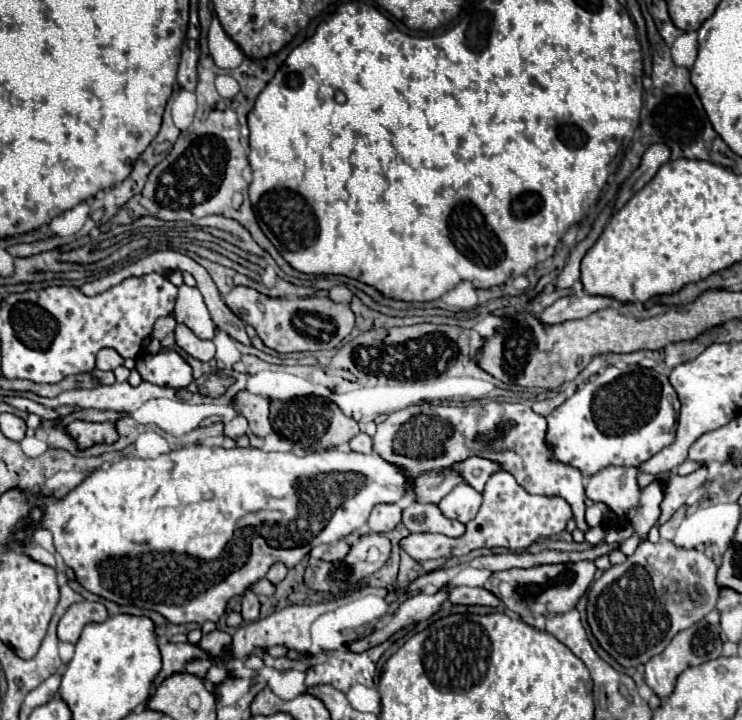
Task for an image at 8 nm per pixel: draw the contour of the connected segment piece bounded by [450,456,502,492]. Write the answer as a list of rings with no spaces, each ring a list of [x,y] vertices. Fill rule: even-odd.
[[[470,456],[462,462],[456,462],[450,468],[456,470],[464,478],[464,482],[478,492],[484,490],[484,484],[492,474],[502,470],[502,466],[498,466],[498,462],[494,462],[490,458],[482,458],[482,456]]]

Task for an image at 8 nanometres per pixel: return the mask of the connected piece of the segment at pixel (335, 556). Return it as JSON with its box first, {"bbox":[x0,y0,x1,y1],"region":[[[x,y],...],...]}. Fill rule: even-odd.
{"bbox":[322,540,350,562],"region":[[[338,540],[336,544],[330,544],[330,546],[328,546],[328,550],[324,552],[322,560],[326,560],[326,562],[336,562],[336,560],[342,560],[348,552],[350,552],[348,542],[346,542],[346,540]]]}

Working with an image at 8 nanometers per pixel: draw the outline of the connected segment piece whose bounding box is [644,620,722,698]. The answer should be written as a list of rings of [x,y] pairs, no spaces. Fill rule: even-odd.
[[[700,620],[694,626],[678,632],[672,638],[672,642],[664,648],[664,652],[660,652],[658,656],[654,656],[654,658],[650,658],[646,662],[646,672],[644,672],[646,684],[654,690],[656,696],[668,698],[674,692],[678,674],[682,674],[688,666],[698,666],[698,664],[714,660],[718,656],[722,656],[722,640],[720,640],[718,626],[716,624],[708,624],[706,620]]]

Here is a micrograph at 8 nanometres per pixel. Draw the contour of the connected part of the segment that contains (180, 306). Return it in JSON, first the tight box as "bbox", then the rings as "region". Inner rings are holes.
{"bbox":[174,286,214,340],"region":[[[180,286],[176,308],[174,308],[176,322],[186,324],[198,338],[212,340],[214,338],[214,322],[210,318],[210,312],[206,310],[206,304],[202,300],[202,294],[198,288]]]}

